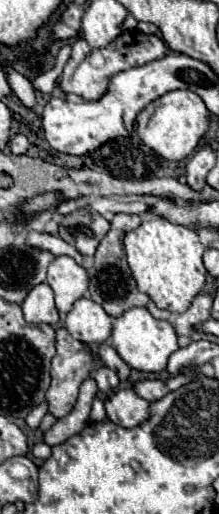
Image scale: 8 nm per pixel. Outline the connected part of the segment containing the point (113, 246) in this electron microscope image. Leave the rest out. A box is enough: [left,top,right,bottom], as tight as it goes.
[89,214,147,318]

